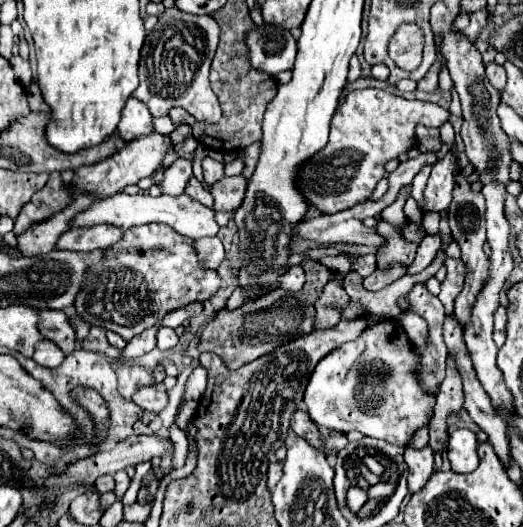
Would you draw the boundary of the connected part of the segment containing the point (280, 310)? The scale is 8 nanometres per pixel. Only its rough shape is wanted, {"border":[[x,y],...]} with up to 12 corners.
{"border":[[327,266],[281,304],[219,310],[201,334],[229,370],[313,332]]}

